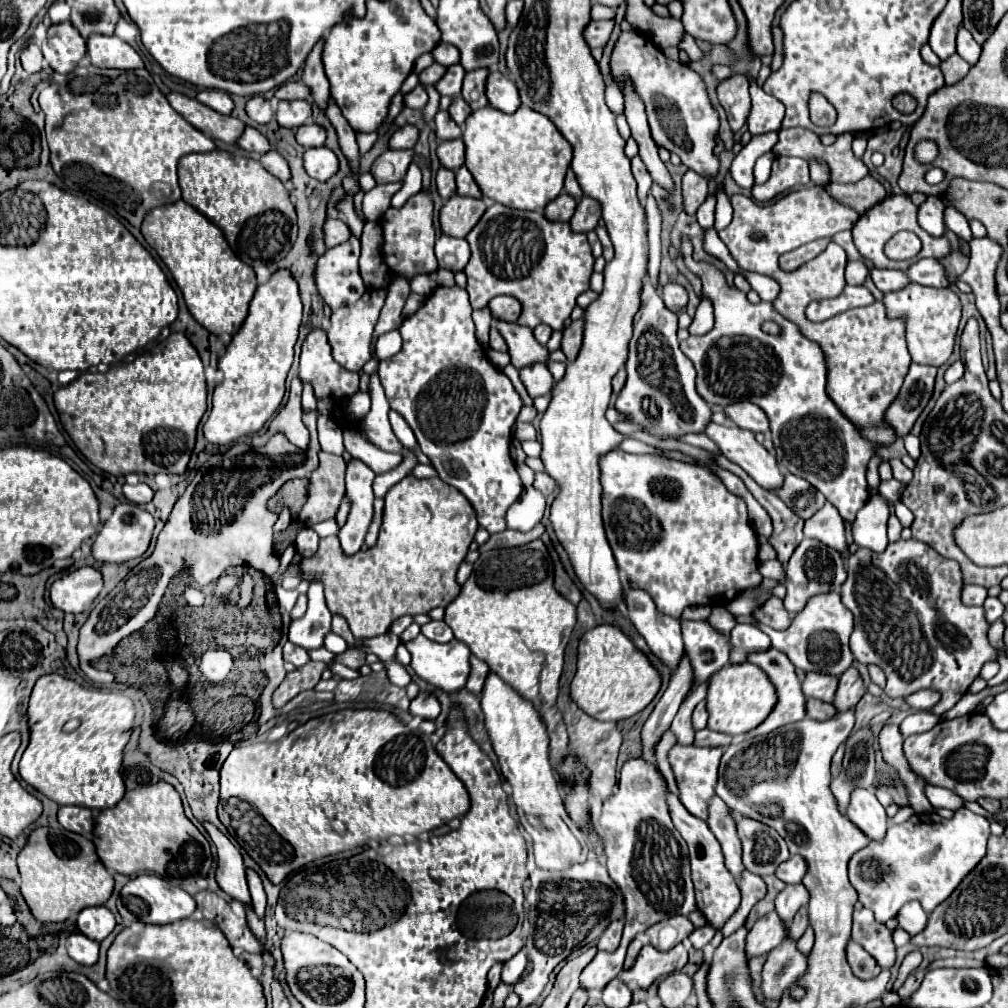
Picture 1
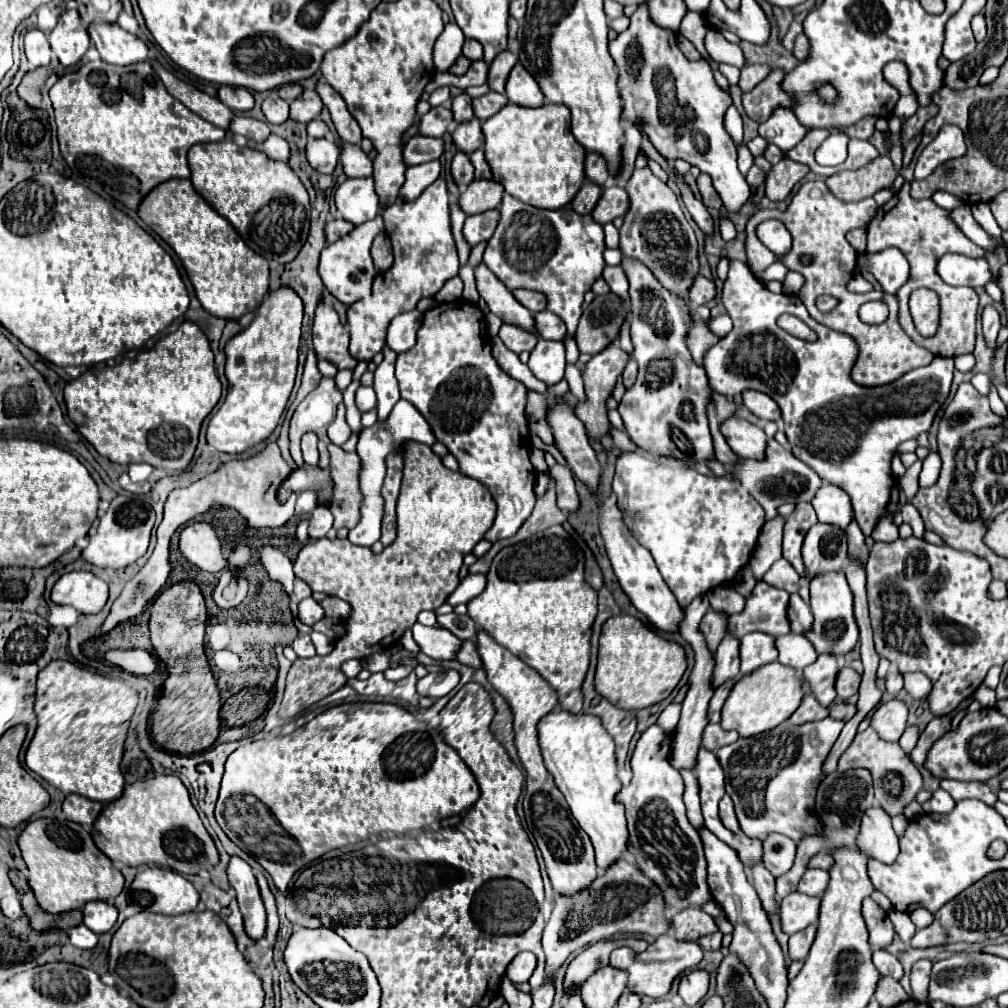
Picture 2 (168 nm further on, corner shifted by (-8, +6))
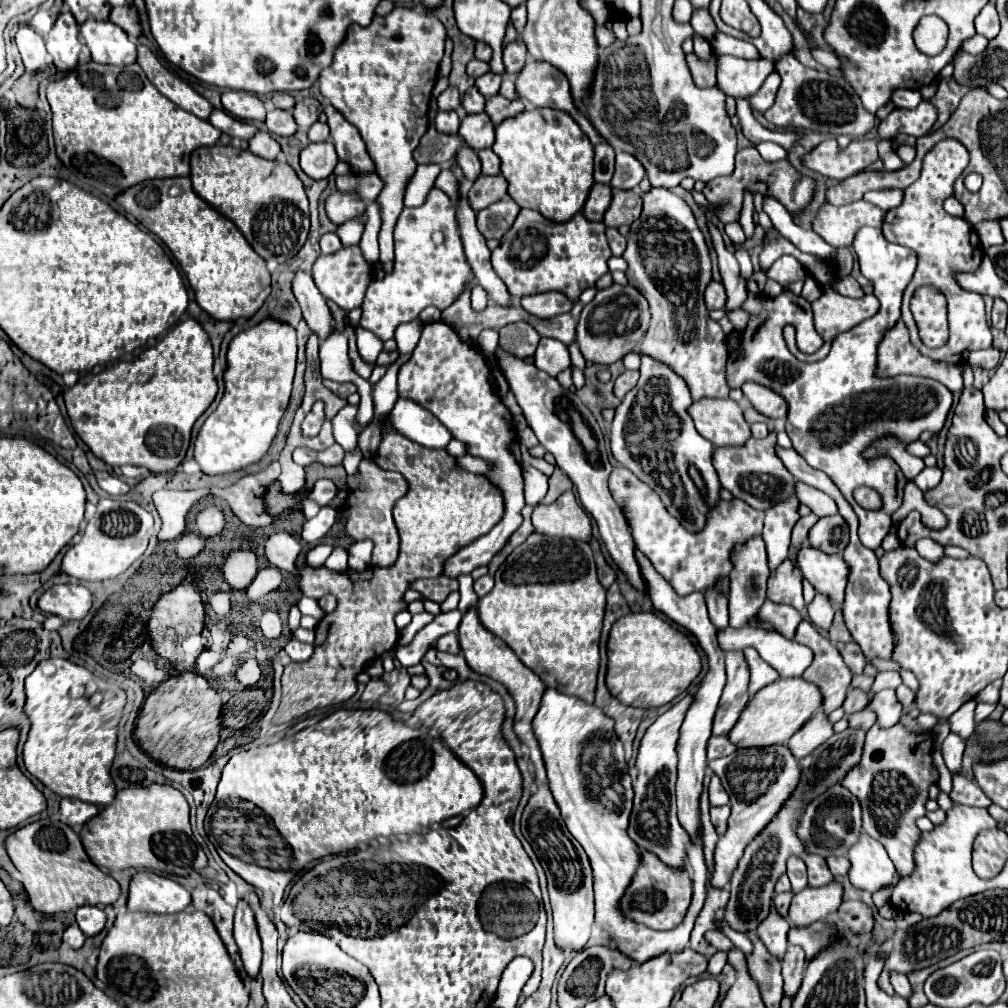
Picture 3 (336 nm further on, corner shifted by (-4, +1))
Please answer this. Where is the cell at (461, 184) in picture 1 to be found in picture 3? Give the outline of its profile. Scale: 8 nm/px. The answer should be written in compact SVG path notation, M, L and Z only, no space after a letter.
M485 148L485 150L477 152L477 154L479 154L481 164L483 164L483 174L495 176L495 174L501 172L501 160L499 160L499 156L491 148Z

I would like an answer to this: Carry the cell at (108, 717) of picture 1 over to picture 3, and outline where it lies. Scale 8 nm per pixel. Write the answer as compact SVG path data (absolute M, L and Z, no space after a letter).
M49 658L39 662L35 672L25 678L25 696L25 714L31 722L29 738L23 746L23 760L27 770L63 798L79 798L83 802L107 806L115 798L115 784L109 770L115 756L117 726L125 708L125 692L119 686L93 676L83 666L63 658Z

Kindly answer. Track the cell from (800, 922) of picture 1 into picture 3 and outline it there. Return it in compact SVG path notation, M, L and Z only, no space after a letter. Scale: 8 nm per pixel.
M789 946L783 960L783 980L785 980L785 994L789 998L795 998L801 980L803 980L803 970L805 970L805 954L801 952L801 948L793 948Z

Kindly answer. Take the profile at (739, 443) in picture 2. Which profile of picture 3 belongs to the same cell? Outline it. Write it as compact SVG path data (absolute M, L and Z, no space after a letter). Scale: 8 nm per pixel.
M701 398L689 406L689 416L693 418L697 432L715 446L745 444L751 436L741 406L731 398Z

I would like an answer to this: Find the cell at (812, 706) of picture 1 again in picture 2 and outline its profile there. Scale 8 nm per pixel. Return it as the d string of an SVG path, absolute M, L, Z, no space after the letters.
M831 703L829 705L829 717L833 717L833 719L849 721L853 715L855 715L855 705L849 705L849 703Z

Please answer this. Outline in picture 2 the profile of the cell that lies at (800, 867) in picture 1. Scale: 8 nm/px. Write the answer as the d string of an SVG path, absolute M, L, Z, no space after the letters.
M817 853L809 859L807 869L829 869L833 865L833 857L825 855L825 853Z

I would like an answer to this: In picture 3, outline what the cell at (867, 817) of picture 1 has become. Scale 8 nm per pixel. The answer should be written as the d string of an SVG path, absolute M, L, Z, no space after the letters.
M861 834L861 840L849 850L851 870L849 880L855 888L865 892L877 892L893 882L895 868L889 860L885 848L877 844L871 836Z

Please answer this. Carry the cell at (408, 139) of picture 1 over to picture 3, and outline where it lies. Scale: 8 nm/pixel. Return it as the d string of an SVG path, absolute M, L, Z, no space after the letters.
M439 112L437 118L435 118L435 126L439 132L445 132L445 134L457 134L459 130L459 114L457 112Z

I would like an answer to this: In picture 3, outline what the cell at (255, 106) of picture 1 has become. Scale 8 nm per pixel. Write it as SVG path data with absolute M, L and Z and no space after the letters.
M277 108L267 112L267 122L265 124L267 124L269 132L279 134L279 136L293 136L299 128L289 110L277 110Z

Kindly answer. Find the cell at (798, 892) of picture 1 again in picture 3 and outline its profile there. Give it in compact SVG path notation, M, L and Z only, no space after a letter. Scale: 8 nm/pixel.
M807 854L803 858L803 862L807 864L807 874L809 874L809 886L821 886L821 884L829 884L829 880L833 880L833 874L829 872L829 866L825 862L823 856L817 854Z

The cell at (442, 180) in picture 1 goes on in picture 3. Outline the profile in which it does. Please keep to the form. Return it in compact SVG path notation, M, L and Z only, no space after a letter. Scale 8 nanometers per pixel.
M463 146L457 152L457 164L459 164L459 168L463 170L463 176L469 182L473 182L481 174L481 160L479 160L479 156L477 156L475 150L471 150L467 146Z

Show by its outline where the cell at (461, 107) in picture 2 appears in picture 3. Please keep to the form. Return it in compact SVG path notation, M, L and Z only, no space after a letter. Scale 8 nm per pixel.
M471 86L463 94L463 108L467 112L483 112L485 110L485 96L477 90L477 86Z

